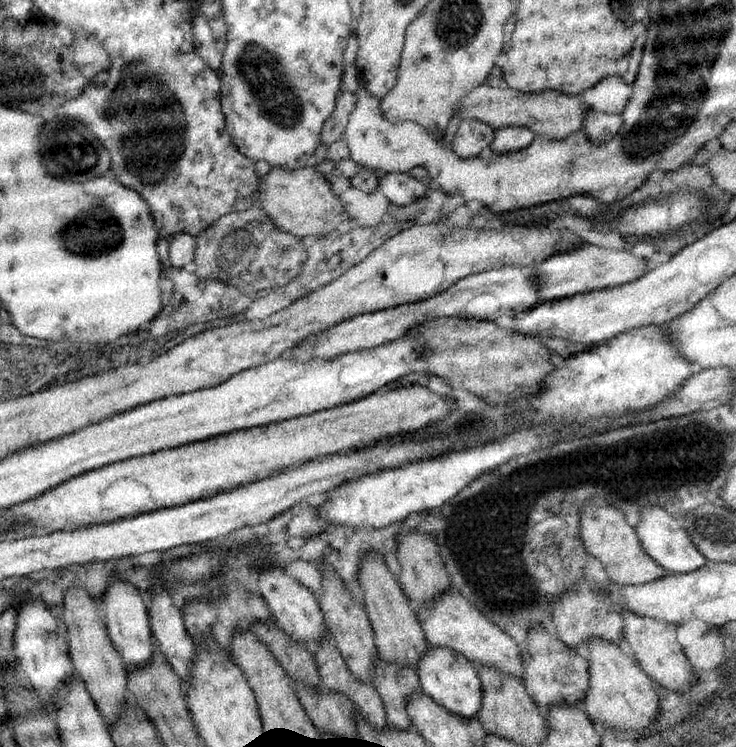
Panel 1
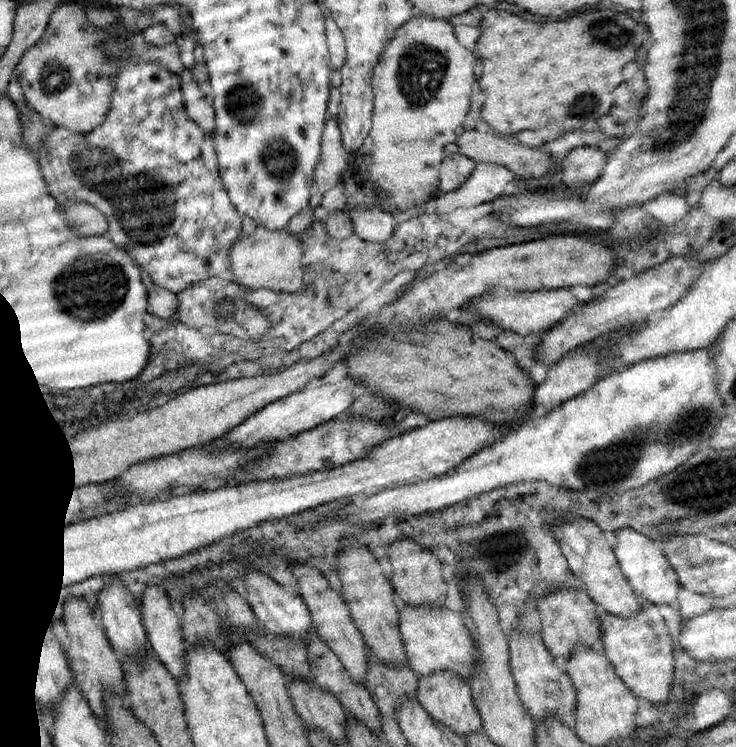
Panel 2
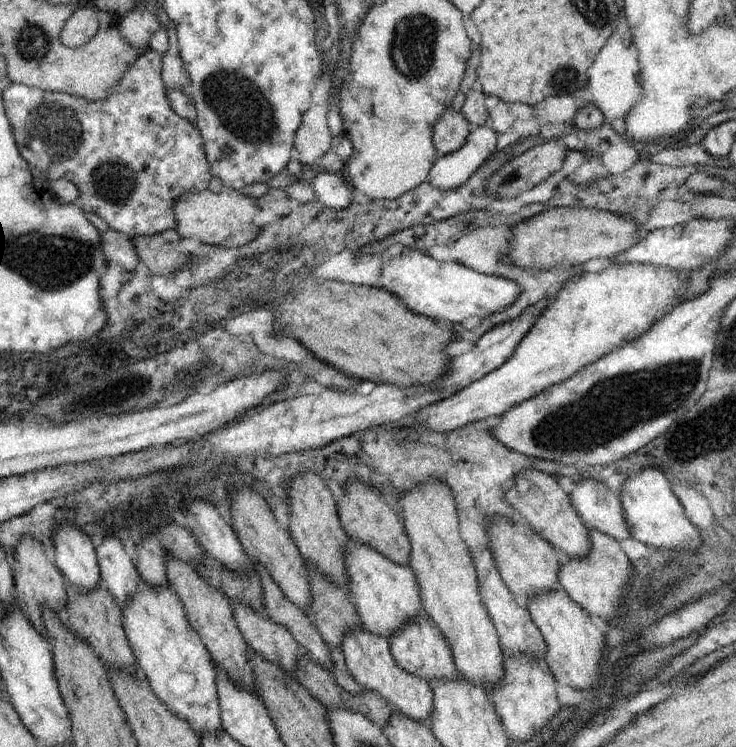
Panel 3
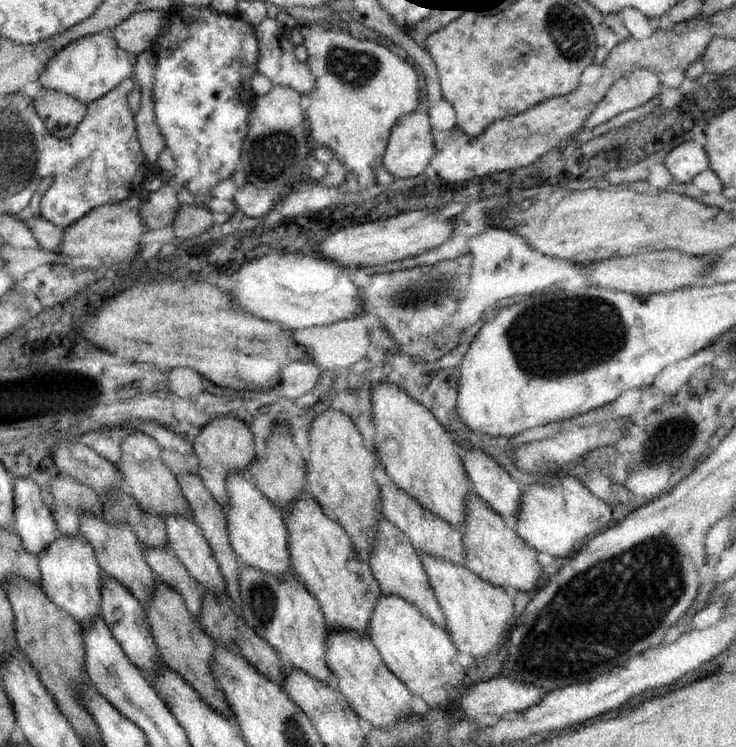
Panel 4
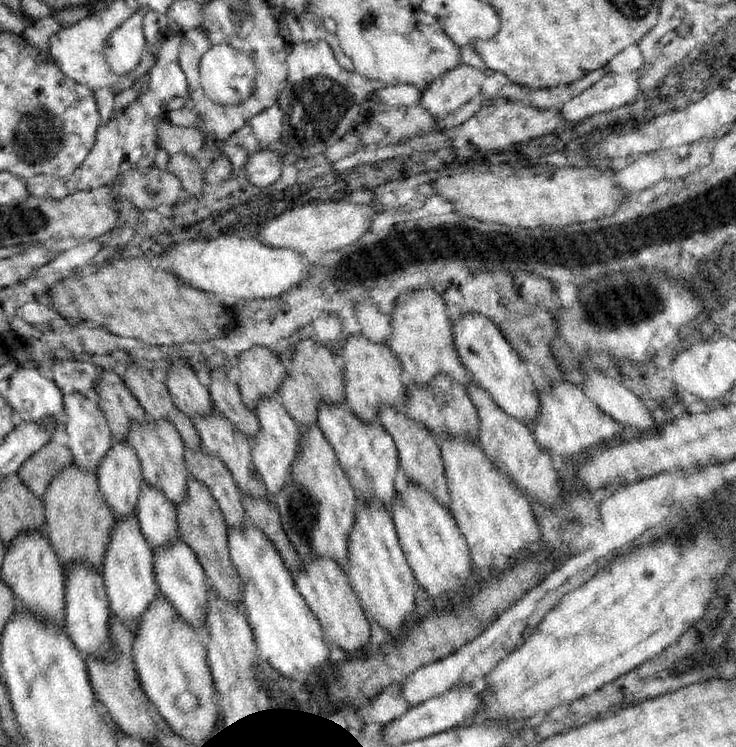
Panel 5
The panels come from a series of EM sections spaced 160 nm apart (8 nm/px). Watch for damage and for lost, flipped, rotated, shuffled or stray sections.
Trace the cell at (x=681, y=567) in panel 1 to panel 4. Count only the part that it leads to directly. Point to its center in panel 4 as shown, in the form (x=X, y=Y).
(x=496, y=488)

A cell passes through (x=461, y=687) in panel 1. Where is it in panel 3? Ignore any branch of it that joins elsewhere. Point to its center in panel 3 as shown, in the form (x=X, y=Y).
(x=420, y=647)

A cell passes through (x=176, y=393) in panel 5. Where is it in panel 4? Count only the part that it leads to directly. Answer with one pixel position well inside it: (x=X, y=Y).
(x=147, y=479)

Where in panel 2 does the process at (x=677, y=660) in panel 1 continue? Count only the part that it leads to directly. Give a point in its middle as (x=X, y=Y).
(x=640, y=648)

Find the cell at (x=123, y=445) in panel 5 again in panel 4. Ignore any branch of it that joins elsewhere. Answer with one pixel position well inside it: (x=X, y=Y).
(x=70, y=577)

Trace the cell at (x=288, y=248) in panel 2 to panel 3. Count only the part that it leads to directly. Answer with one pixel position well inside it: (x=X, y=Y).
(x=226, y=219)

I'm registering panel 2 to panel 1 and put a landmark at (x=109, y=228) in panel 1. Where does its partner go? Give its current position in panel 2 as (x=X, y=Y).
(x=110, y=283)

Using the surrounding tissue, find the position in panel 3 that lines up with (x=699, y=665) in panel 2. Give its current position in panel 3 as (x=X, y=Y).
(x=688, y=633)

